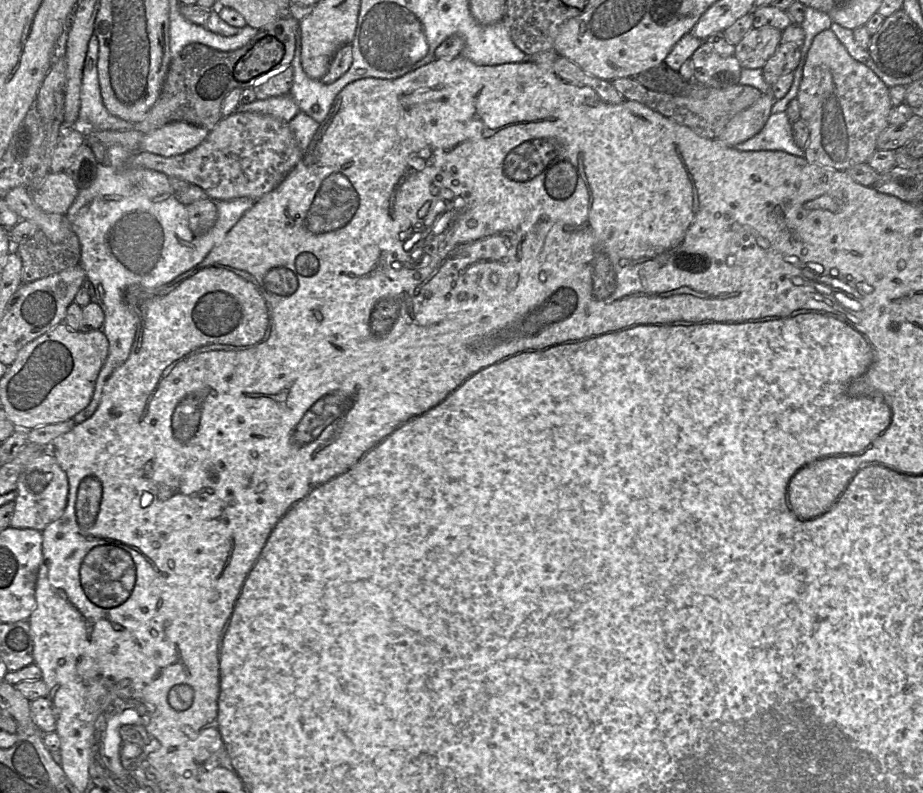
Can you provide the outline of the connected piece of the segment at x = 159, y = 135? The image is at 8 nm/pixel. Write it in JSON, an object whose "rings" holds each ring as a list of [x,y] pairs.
{"rings":[[[185,122],[168,123],[144,134],[140,150],[171,157],[186,153],[201,144],[210,131]]]}

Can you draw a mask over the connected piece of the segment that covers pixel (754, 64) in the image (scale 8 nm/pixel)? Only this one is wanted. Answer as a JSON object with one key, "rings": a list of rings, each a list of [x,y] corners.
{"rings":[[[752,27],[736,45],[734,56],[742,68],[762,69],[781,43],[782,31],[773,27]]]}

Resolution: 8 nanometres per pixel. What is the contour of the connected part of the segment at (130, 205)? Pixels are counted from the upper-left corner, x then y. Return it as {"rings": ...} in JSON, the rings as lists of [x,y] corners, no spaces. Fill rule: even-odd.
{"rings":[[[95,143],[100,158],[96,178],[89,188],[79,190],[66,213],[72,231],[80,242],[80,265],[87,281],[95,287],[97,304],[104,311],[101,330],[109,343],[108,356],[96,379],[92,399],[84,410],[72,418],[75,424],[93,415],[106,380],[130,354],[137,331],[137,315],[126,299],[126,291],[158,289],[171,284],[181,274],[201,263],[255,203],[255,200],[247,197],[214,201],[218,210],[216,223],[205,235],[196,237],[189,228],[187,208],[177,200],[168,176],[132,166],[131,158],[137,151],[120,145],[113,145],[111,149],[107,146]]]}

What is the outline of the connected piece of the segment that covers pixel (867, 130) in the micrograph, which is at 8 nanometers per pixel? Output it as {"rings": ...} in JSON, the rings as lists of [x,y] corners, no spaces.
{"rings":[[[831,28],[814,37],[807,53],[796,98],[800,106],[800,118],[809,128],[809,141],[804,149],[804,157],[810,163],[840,171],[868,161],[877,149],[879,134],[889,125],[888,116],[893,107],[889,88],[870,68],[850,56]]]}

